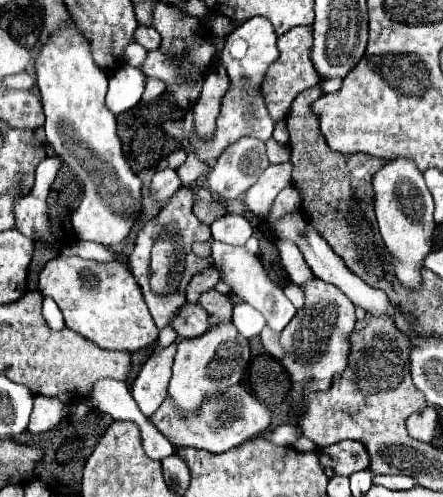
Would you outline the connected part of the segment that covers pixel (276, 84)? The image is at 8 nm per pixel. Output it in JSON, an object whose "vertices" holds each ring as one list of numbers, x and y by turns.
{"vertices":[[298,26,298,28,292,28,290,32,286,32,284,36,278,38,278,50,280,50,280,58,268,68,264,80,262,80,262,96,264,96,264,102,266,102,266,108,272,116,274,122,278,120,284,120,290,112,290,106,294,102,294,98,314,86,320,76,318,72,314,70,314,64,310,64,310,50,312,50,312,28,310,26]]}

